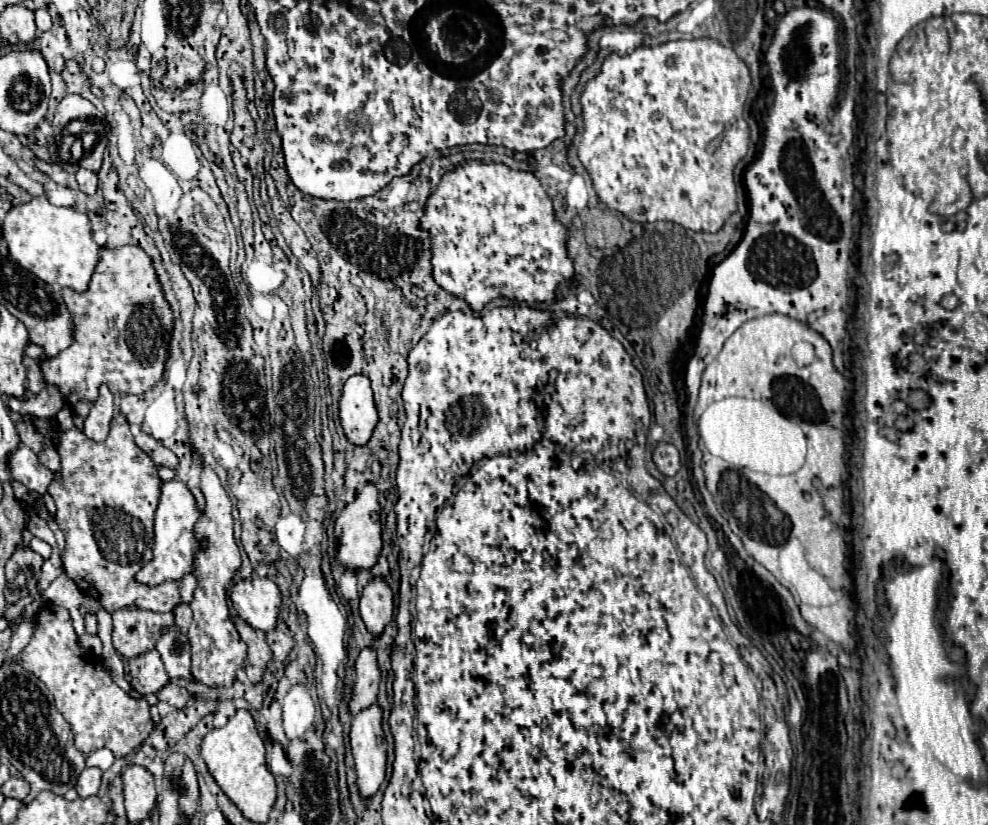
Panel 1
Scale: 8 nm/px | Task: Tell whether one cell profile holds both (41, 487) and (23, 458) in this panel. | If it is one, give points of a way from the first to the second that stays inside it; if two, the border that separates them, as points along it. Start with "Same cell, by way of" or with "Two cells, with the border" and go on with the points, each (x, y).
Same cell, by way of (34, 474)

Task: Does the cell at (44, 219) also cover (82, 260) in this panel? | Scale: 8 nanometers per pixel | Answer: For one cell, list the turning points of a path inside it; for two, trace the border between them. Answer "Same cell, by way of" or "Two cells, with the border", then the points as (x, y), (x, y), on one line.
Same cell, by way of (62, 244)

